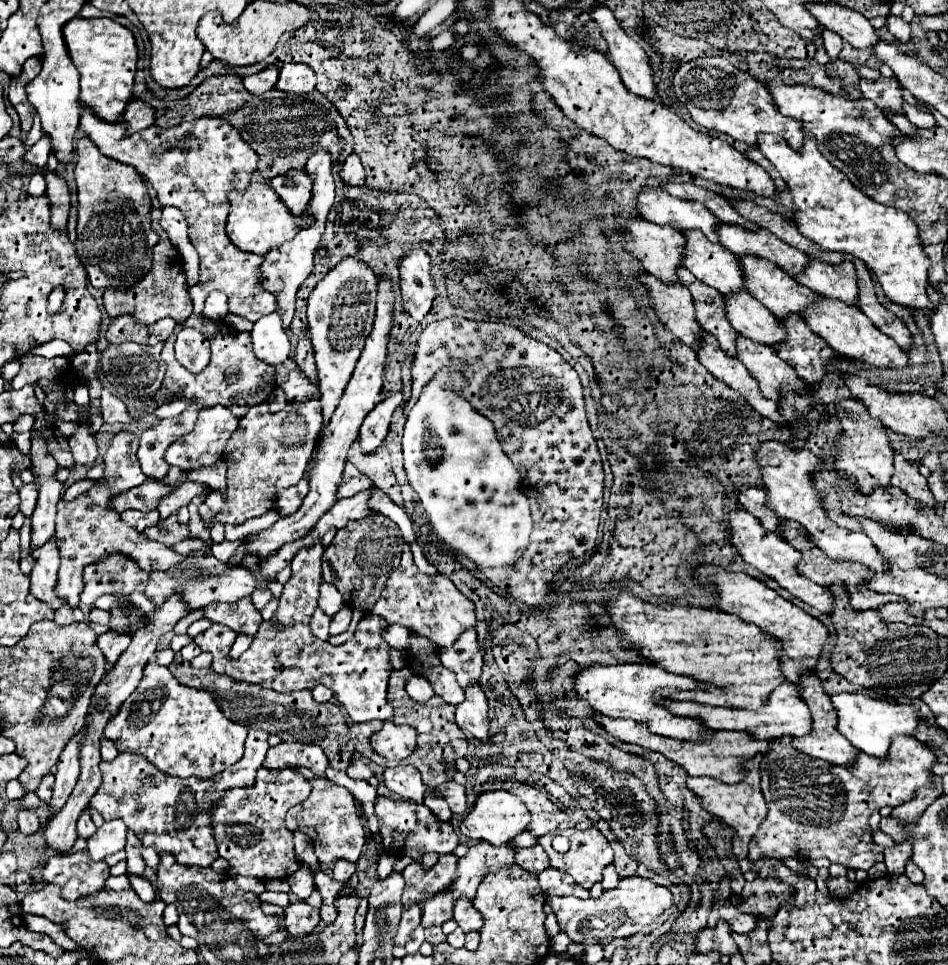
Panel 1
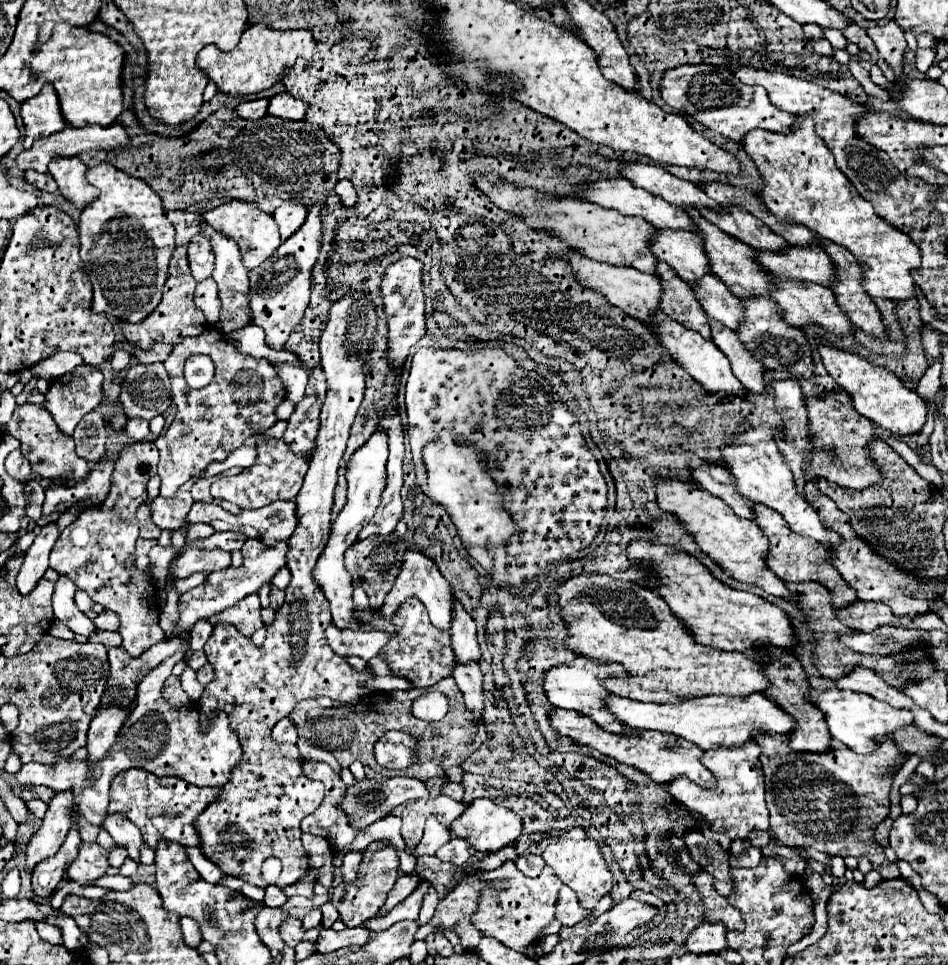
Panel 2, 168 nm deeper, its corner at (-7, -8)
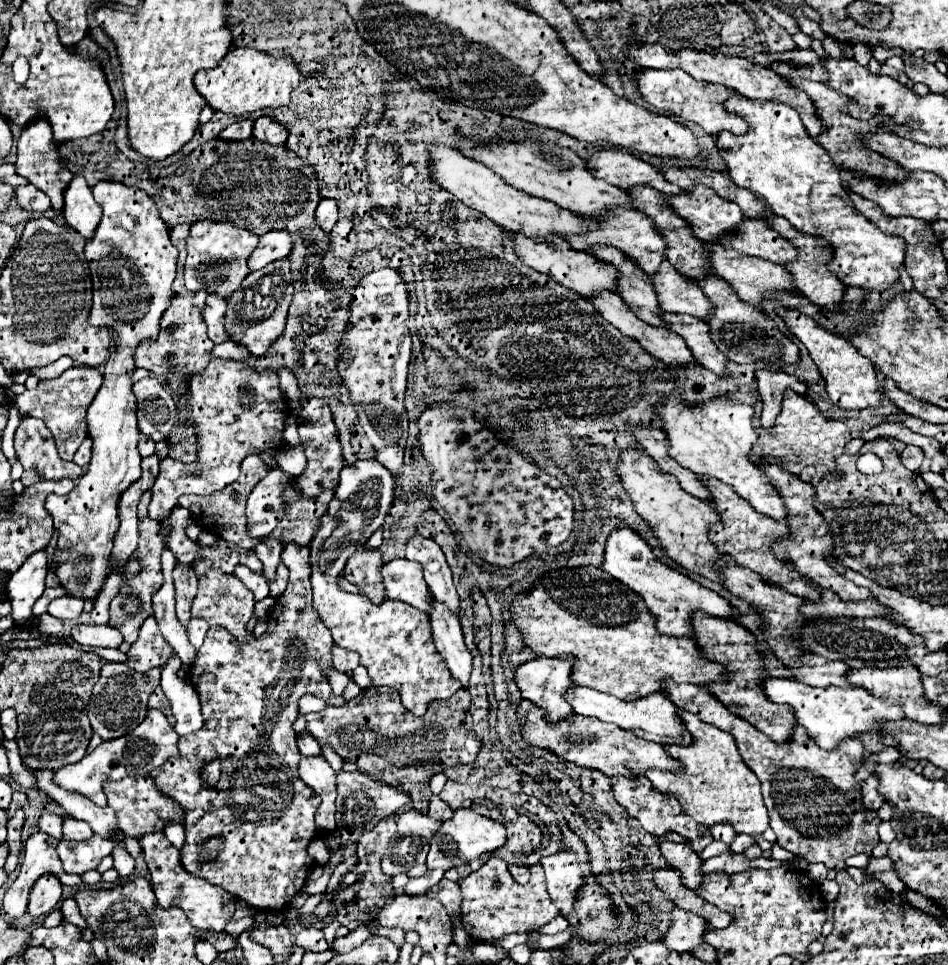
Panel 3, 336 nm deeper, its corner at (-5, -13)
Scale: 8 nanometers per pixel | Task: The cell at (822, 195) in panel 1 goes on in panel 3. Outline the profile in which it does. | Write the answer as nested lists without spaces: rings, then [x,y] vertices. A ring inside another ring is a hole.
[[[729,98],[725,108],[749,122],[749,130],[743,136],[729,132],[717,136],[717,146],[729,166],[731,180],[751,190],[757,198],[763,198],[773,214],[787,218],[799,232],[823,236],[835,248],[831,270],[843,284],[879,292],[893,288],[899,282],[905,240],[881,232],[853,208],[839,182],[837,166],[825,148],[805,132],[797,110],[785,104],[749,98]]]

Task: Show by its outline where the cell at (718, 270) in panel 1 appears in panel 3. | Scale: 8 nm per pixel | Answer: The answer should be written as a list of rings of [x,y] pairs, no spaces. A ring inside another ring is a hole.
[[[639,210],[617,212],[617,216],[607,216],[601,220],[605,220],[605,228],[601,228],[597,232],[589,232],[589,236],[575,236],[573,240],[569,240],[569,244],[575,250],[589,250],[595,246],[615,246],[621,252],[625,252],[627,256],[631,256],[633,260],[639,260],[637,264],[641,264],[641,268],[645,268],[645,272],[651,276],[659,270],[661,262],[667,260],[667,256],[665,256],[667,238],[663,236],[661,230],[657,230],[653,220],[649,216],[645,216],[643,212],[639,212]]]

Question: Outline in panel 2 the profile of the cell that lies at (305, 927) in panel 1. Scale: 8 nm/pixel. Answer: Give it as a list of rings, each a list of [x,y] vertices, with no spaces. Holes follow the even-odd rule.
[[[287,917],[283,923],[281,923],[281,927],[279,927],[279,933],[281,933],[281,939],[285,941],[285,945],[289,945],[289,947],[295,947],[299,941],[301,941],[301,937],[303,937],[303,925],[301,925],[301,921],[297,921],[297,919],[291,919],[291,917]]]

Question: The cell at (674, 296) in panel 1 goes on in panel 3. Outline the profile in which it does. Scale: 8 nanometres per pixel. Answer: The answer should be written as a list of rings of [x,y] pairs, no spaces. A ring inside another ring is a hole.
[[[509,232],[509,236],[515,242],[517,256],[521,256],[525,264],[529,264],[533,270],[539,270],[539,272],[551,276],[555,282],[559,282],[559,284],[575,290],[577,294],[581,294],[581,296],[593,296],[593,294],[601,292],[601,290],[617,292],[617,282],[619,282],[619,276],[621,276],[619,270],[613,264],[603,262],[603,260],[595,258],[589,252],[573,250],[567,240],[553,240],[555,246],[549,248],[547,244],[537,244],[535,240],[529,240],[527,236],[521,236],[519,232],[517,234]]]

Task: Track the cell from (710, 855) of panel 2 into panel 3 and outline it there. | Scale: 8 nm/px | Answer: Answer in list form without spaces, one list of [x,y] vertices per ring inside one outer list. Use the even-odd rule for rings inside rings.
[[[671,834],[671,836],[663,836],[659,838],[659,846],[663,856],[667,858],[667,862],[681,872],[683,882],[691,888],[697,890],[703,884],[703,860],[699,858],[699,854],[691,848],[691,842],[681,838],[679,834]]]

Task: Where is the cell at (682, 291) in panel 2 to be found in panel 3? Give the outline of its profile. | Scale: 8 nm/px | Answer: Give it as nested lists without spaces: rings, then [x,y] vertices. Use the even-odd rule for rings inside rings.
[[[593,248],[593,254],[601,260],[607,260],[621,268],[621,298],[633,308],[633,312],[651,326],[669,328],[661,318],[661,306],[657,302],[657,292],[653,288],[653,280],[649,274],[641,270],[641,266],[629,258],[625,252],[617,248]]]

